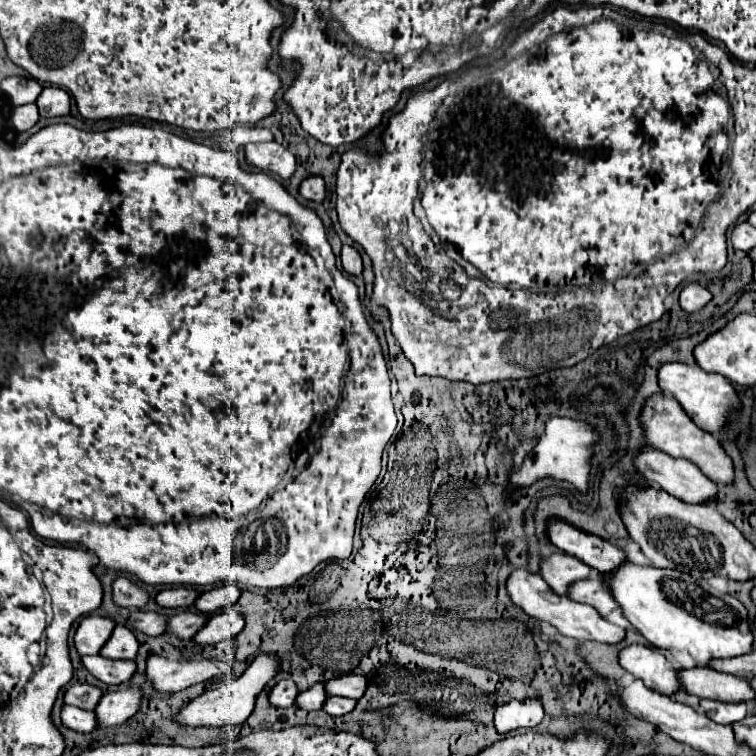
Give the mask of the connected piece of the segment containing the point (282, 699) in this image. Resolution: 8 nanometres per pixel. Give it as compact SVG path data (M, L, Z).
M280 680L272 692L270 692L270 704L278 706L278 708L288 708L296 704L296 696L298 696L298 686L292 680Z

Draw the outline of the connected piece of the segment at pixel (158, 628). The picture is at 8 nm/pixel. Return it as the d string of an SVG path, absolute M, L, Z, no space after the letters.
M136 610L136 612L130 614L130 620L132 620L136 630L140 630L148 636L160 636L168 628L168 618L164 614L156 614L156 612Z

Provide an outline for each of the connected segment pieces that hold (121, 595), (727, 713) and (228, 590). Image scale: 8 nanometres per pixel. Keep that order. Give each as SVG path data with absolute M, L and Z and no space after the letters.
M120 576L112 584L114 590L114 602L118 606L126 608L144 608L148 602L148 592L142 590L136 582L132 582L128 576Z
M702 700L700 710L704 710L708 714L708 718L718 724L734 724L734 722L742 720L748 712L746 704L742 704L742 702L726 704L726 702L718 702L718 700Z
M226 582L224 586L218 586L218 588L212 588L208 592L204 592L198 602L194 604L194 608L202 614L214 614L214 612L220 612L222 608L226 606L232 606L238 602L240 598L240 588L238 584L234 582Z

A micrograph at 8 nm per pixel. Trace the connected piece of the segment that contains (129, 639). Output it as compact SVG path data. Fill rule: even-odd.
M116 626L110 640L104 644L100 654L112 660L134 660L138 652L138 640L126 626Z

